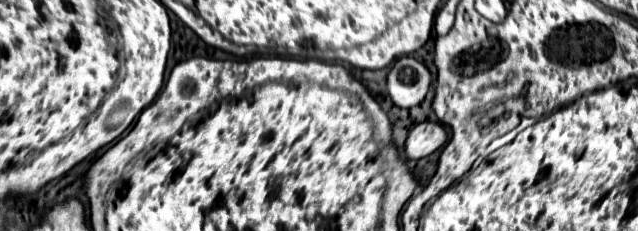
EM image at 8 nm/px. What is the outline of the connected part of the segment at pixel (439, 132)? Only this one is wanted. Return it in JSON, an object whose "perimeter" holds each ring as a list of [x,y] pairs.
{"perimeter":[[[422,122],[418,124],[406,140],[406,156],[412,160],[430,156],[442,148],[448,140],[448,134],[440,122]]]}

